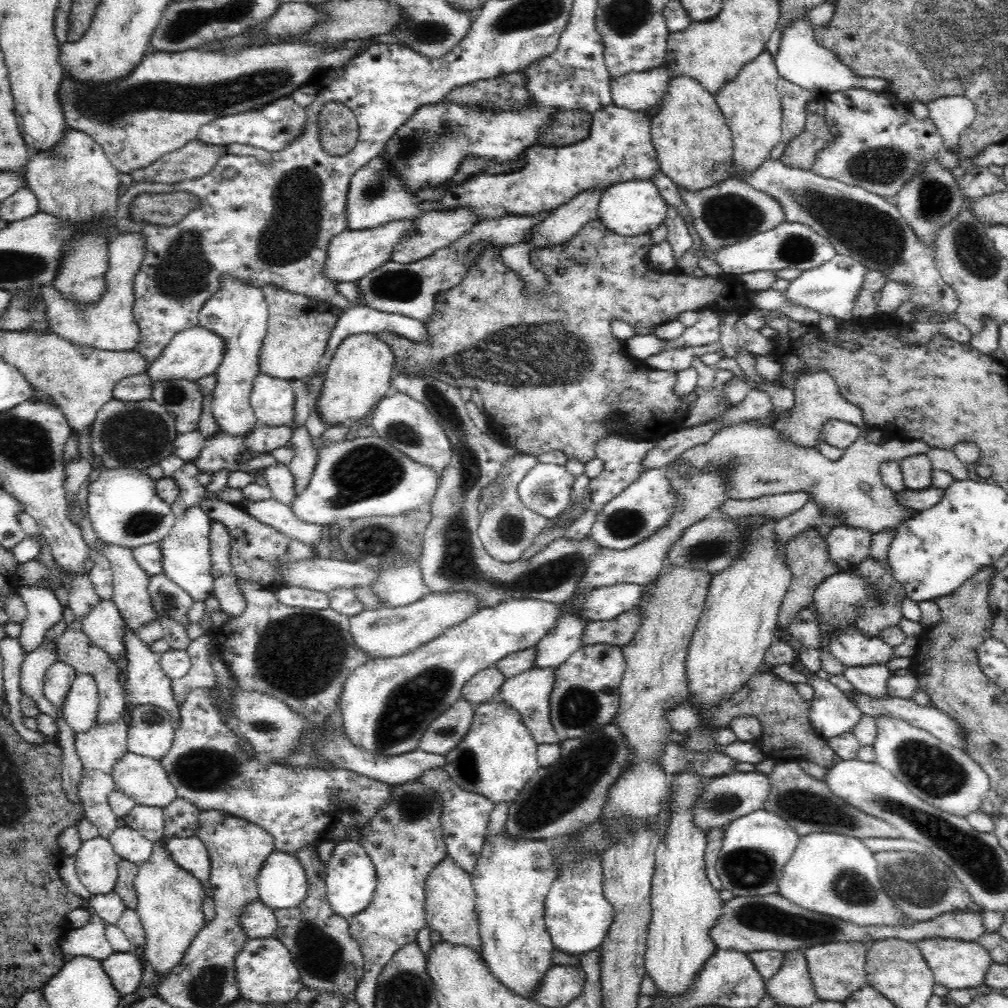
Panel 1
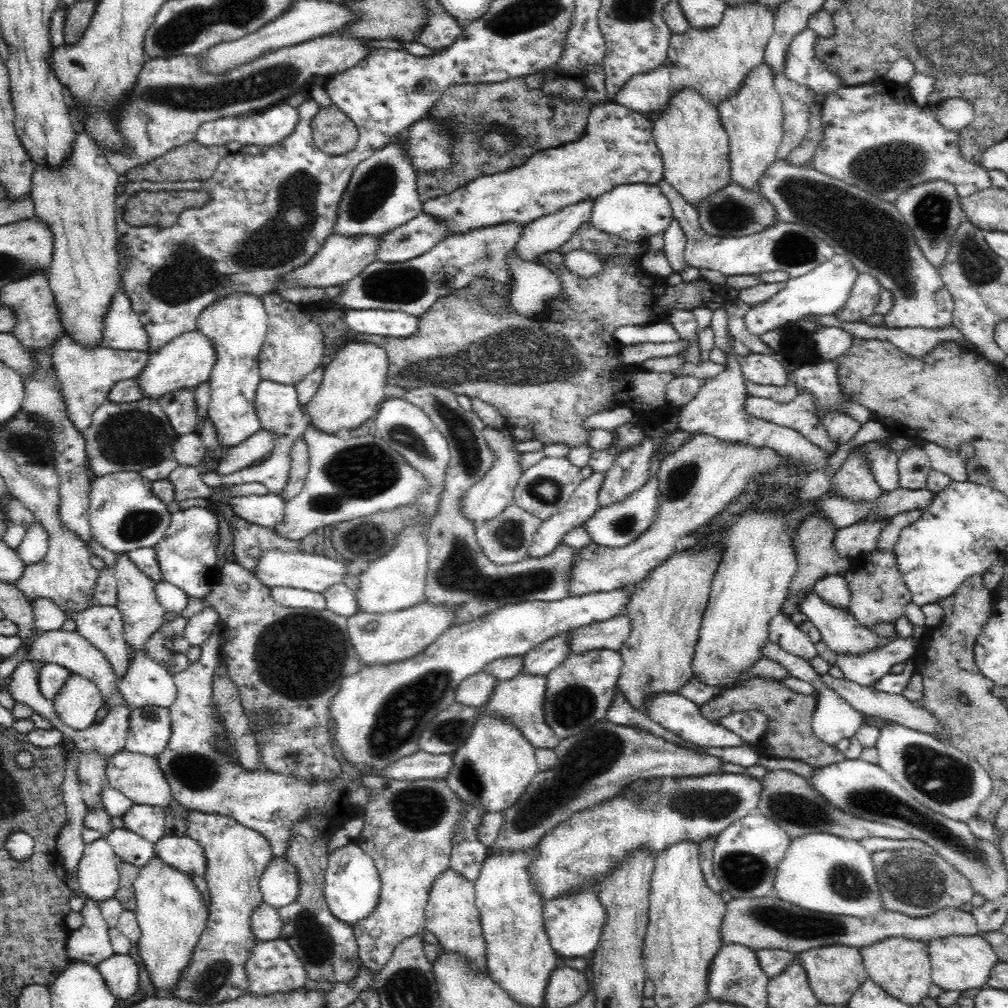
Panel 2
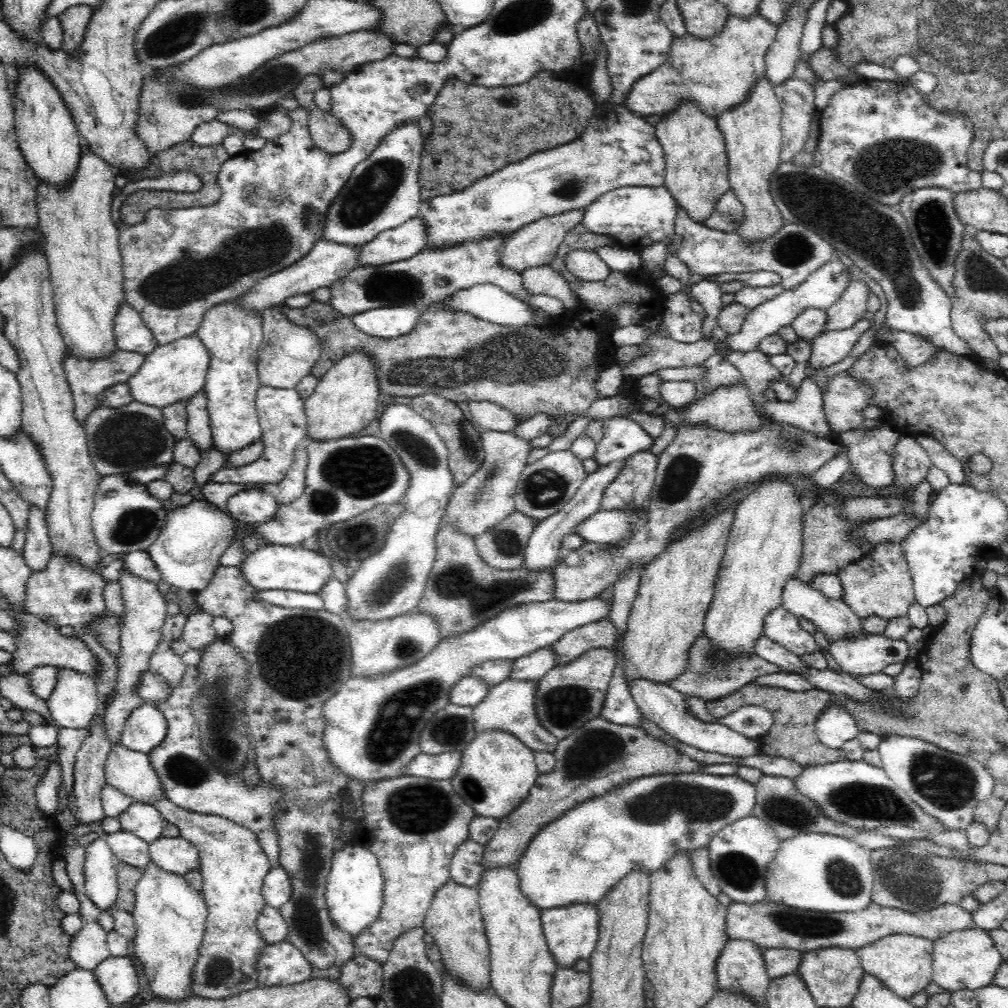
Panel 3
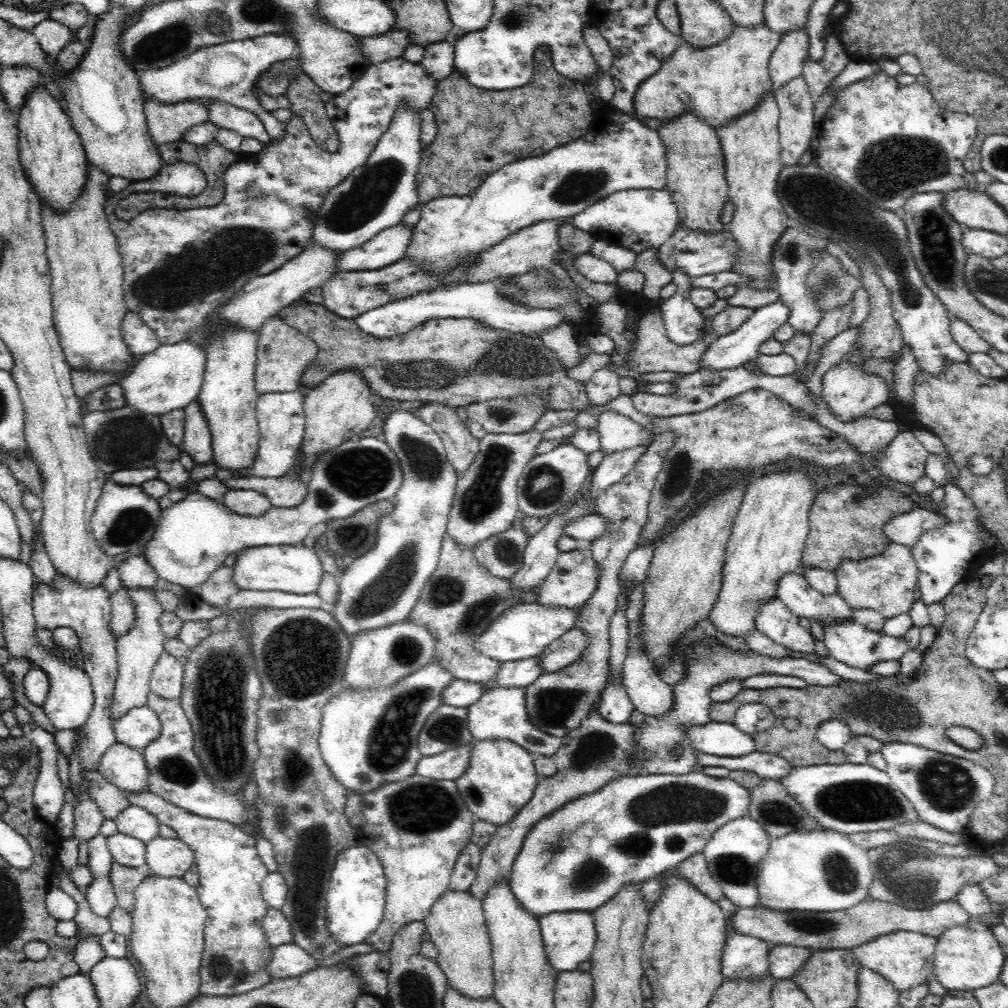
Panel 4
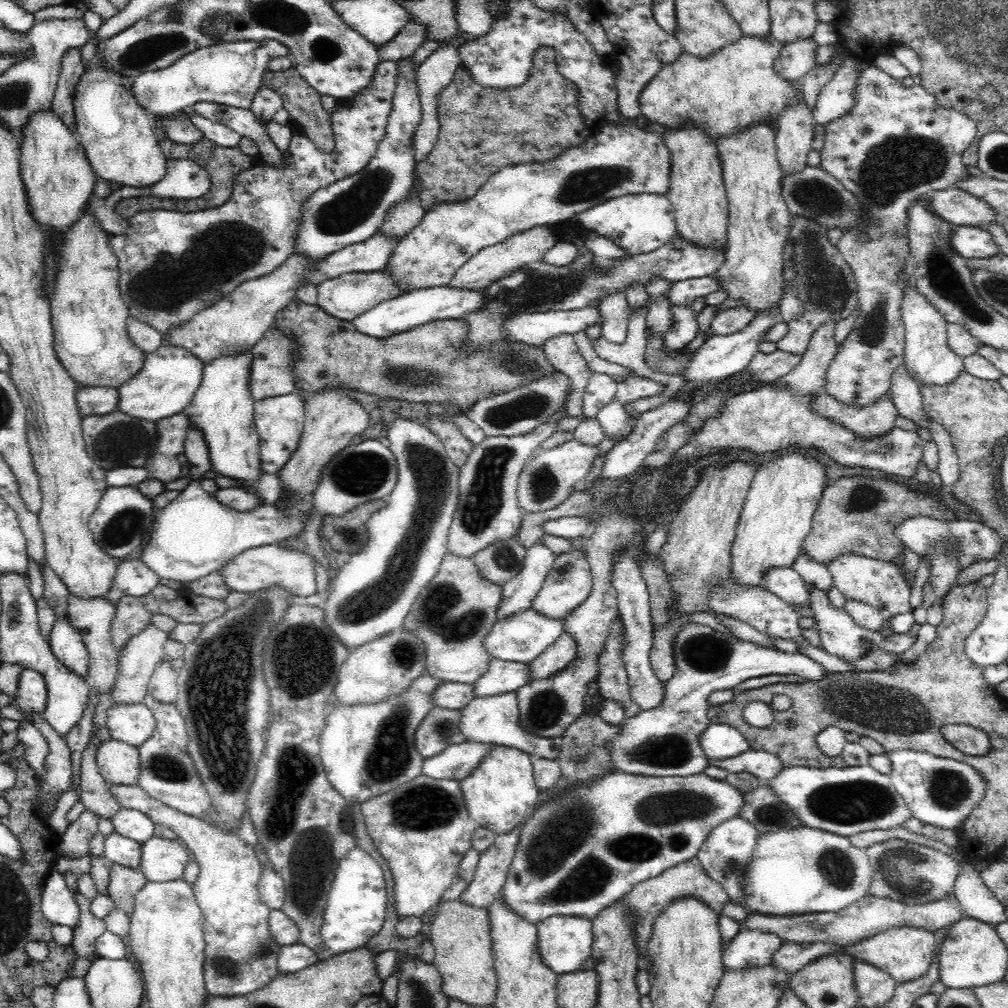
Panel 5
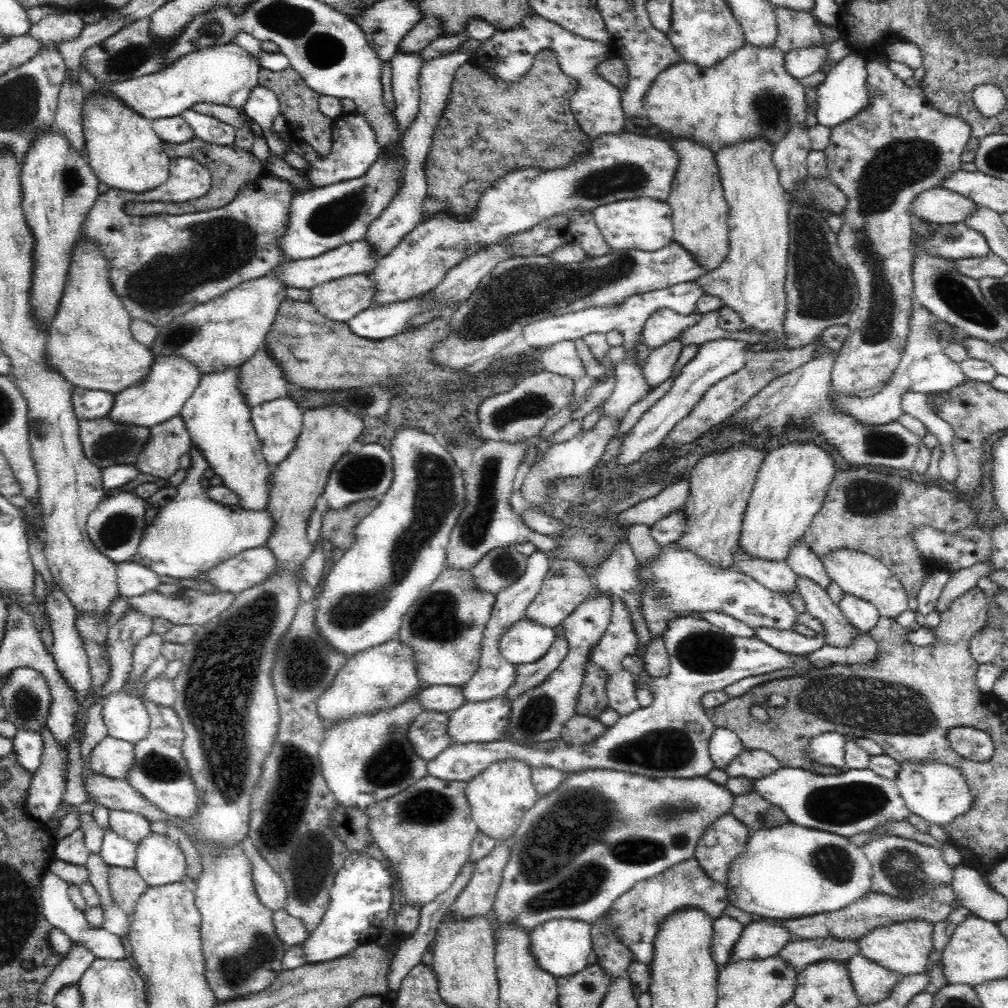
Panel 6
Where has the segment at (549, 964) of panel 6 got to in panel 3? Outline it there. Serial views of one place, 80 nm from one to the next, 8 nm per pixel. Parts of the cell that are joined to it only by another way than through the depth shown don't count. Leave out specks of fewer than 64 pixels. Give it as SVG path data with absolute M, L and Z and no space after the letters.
M574 902L541 910L542 928L554 960L560 968L573 968L576 960L589 959L599 939L600 911L596 904Z

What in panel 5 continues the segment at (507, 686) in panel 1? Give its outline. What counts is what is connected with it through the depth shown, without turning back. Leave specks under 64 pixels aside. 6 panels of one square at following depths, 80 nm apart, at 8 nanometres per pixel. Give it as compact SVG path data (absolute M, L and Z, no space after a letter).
M517 691L502 692L494 696L480 696L474 698L466 708L462 709L460 716L460 730L466 740L479 742L485 745L501 744L513 746L527 752L531 756L555 759L561 749L563 739L561 737L546 738L533 732L528 732L520 726L520 705L518 705Z

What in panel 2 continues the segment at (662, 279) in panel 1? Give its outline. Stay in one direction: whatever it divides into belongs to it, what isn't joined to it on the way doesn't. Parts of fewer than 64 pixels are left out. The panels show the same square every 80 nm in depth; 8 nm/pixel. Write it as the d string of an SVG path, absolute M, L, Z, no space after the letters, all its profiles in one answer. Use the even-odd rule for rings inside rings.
M586 222L577 232L566 241L560 248L556 250L550 250L540 254L536 263L541 264L550 269L558 281L560 281L561 292L556 297L548 299L544 302L544 318L542 320L536 320L536 318L527 317L527 315L520 314L514 307L512 307L512 288L514 288L513 282L498 282L493 280L493 278L488 278L487 276L474 276L472 282L468 282L466 287L456 290L451 294L441 297L432 308L428 309L426 314L423 314L418 321L418 330L409 337L393 337L393 336L382 336L380 334L358 334L358 333L348 333L347 337L344 335L339 342L339 346L344 346L346 342L350 340L367 340L376 346L384 347L386 354L388 355L389 369L387 374L387 386L389 391L397 391L400 386L403 388L416 388L416 386L424 386L425 383L435 383L436 386L446 386L448 390L451 390L454 394L468 394L471 398L479 398L482 402L490 405L492 409L496 409L496 412L500 413L500 417L504 417L504 421L508 425L509 432L515 430L515 428L530 428L533 429L534 437L529 440L540 441L542 443L542 448L550 446L550 444L565 444L569 450L571 448L576 448L582 445L588 445L588 440L590 440L590 432L592 428L587 428L583 425L584 421L592 414L598 414L603 410L610 410L619 406L625 406L633 411L635 416L636 425L640 425L643 429L643 424L648 423L648 425L658 425L662 428L662 425L668 420L668 415L676 408L670 405L667 400L666 389L668 383L674 380L674 373L664 373L664 372L654 372L646 371L640 366L628 366L627 364L622 364L619 362L619 345L617 340L613 337L614 331L618 326L624 325L634 325L634 326L644 326L651 325L652 323L657 323L660 320L666 320L669 314L676 309L684 309L693 311L696 308L704 307L704 297L702 297L702 292L708 288L708 285L712 285L706 278L698 278L692 281L680 282L680 284L668 284L665 282L664 277L657 277L646 274L642 267L640 266L639 260L642 258L643 254L646 254L650 250L647 241L640 242L630 242L626 241L617 235L606 233L596 229L594 225L590 222ZM573 250L584 250L588 253L592 253L600 259L602 263L602 270L596 272L594 276L588 276L588 278L580 278L577 274L574 274L571 270L568 270L565 265L565 256ZM497 294L501 298L501 304L503 308L498 310L498 312L491 312L488 307L482 305L482 298L484 296L494 296Z

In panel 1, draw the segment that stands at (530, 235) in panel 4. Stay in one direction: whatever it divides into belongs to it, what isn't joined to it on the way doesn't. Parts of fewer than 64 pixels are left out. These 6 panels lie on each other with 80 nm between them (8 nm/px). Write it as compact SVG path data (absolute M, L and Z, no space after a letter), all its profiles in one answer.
M591 189L576 194L575 198L558 207L552 216L533 227L534 240L530 243L538 249L558 246L574 239L588 222L599 218L598 206L604 194L604 189Z

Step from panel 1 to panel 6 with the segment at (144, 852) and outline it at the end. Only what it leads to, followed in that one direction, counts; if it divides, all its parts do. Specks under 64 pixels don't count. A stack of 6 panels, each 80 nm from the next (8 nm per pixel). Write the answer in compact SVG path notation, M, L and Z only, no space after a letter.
M112 829L104 833L103 843L99 853L110 867L135 868L137 845L122 836L118 836Z

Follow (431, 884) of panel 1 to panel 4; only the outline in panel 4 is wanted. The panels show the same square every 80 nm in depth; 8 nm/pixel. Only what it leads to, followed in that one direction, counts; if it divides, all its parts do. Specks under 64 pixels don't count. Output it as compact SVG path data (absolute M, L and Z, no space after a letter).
M444 890L424 918L425 932L438 948L437 963L444 971L451 988L468 998L493 995L491 942L488 936L482 903L468 890Z

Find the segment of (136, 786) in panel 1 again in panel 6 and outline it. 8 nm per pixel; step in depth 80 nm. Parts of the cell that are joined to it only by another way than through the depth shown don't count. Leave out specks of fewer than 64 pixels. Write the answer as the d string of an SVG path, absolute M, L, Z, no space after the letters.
M108 735L93 748L89 761L94 774L127 781L128 772L135 765L135 758L135 745Z

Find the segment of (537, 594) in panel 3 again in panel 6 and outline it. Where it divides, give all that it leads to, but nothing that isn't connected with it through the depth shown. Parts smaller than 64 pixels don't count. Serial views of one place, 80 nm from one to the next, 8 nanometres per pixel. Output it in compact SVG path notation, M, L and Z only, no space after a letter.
M444 566L442 572L438 575L438 578L424 588L420 593L420 596L416 599L416 602L408 609L408 612L403 616L401 627L399 628L400 641L408 643L414 653L416 653L416 663L418 663L418 675L420 676L419 683L425 686L434 685L450 685L450 686L464 686L474 678L474 674L480 670L480 660L482 658L482 646L484 646L484 629L486 628L488 620L490 620L493 606L496 602L496 594L486 592L485 590L479 590L475 585L475 578L471 568L448 568Z

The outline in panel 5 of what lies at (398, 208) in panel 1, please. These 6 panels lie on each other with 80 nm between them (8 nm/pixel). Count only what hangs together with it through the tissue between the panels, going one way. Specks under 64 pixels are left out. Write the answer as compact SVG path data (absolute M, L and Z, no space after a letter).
M410 58L399 60L399 79L397 80L385 134L378 146L376 146L376 153L369 160L369 164L363 170L356 172L356 174L352 174L350 177L343 178L339 182L334 182L334 184L326 186L322 190L318 190L304 204L304 214L302 214L304 224L300 226L298 238L295 241L296 254L321 260L337 250L342 250L345 246L368 241L368 238L372 238L384 226L384 222L388 220L388 211L392 207L406 202L412 196L415 185L415 167L418 162L416 157L414 157L413 136L421 123L421 102L418 99L418 95L416 95L416 85L414 85L415 71L416 65Z

